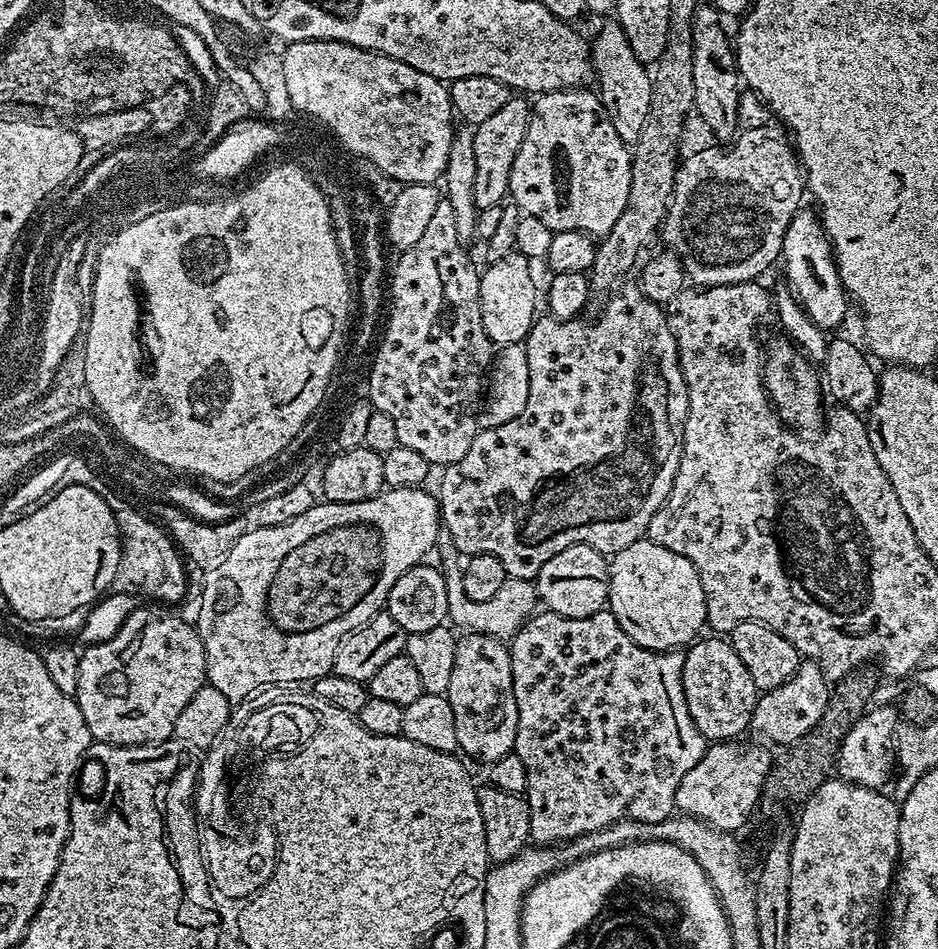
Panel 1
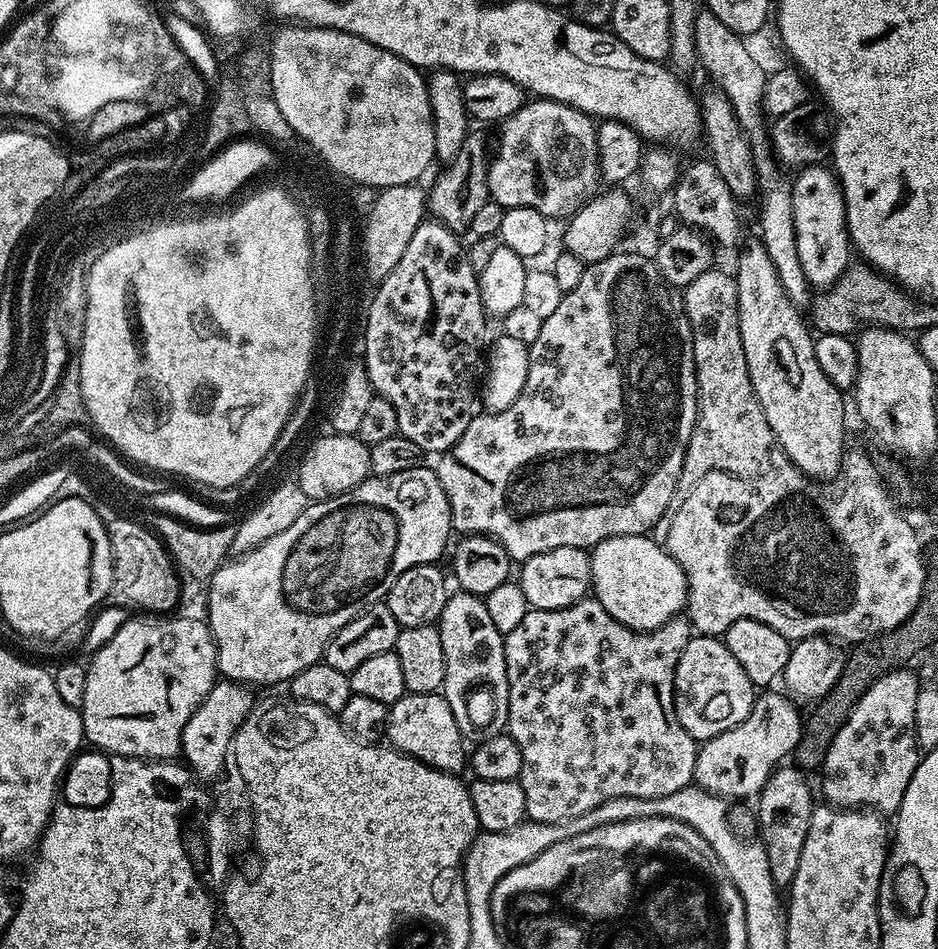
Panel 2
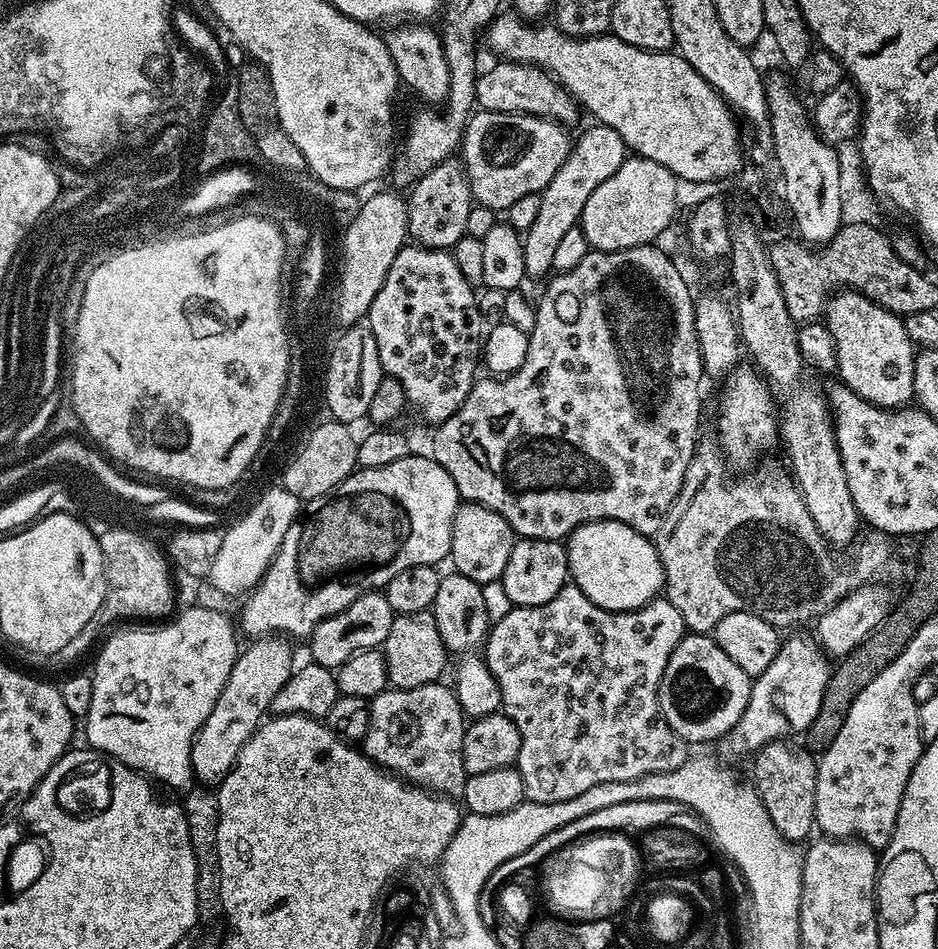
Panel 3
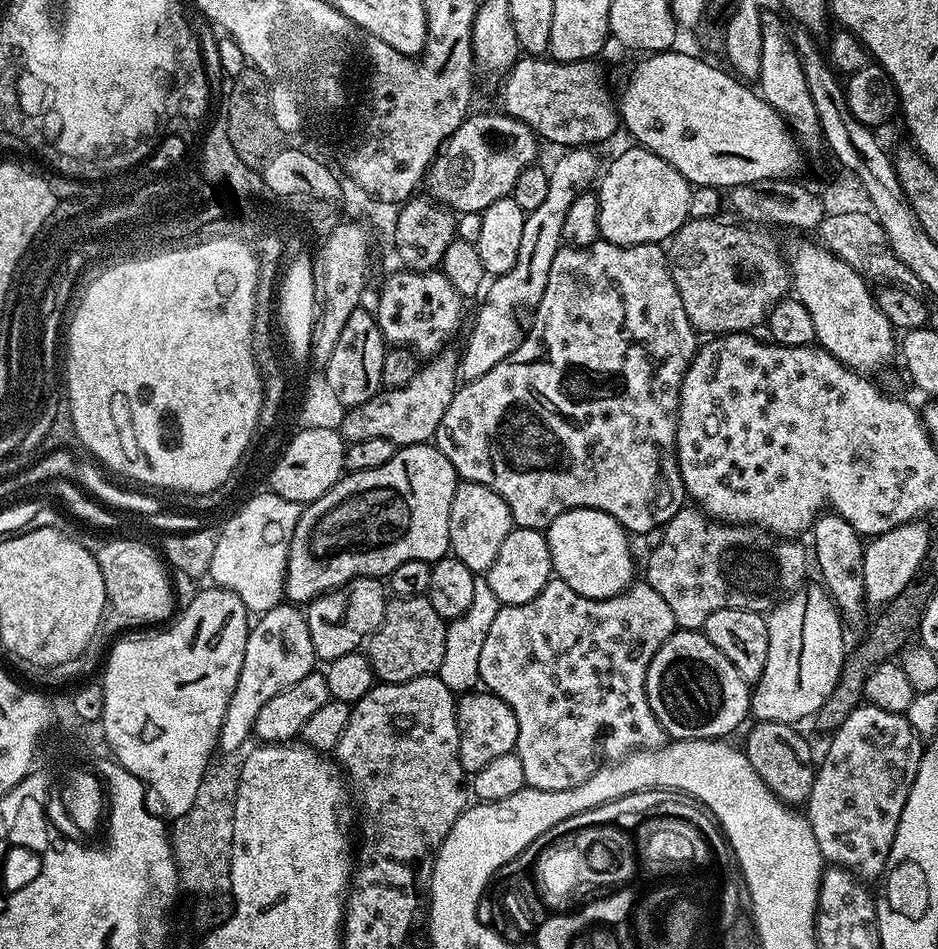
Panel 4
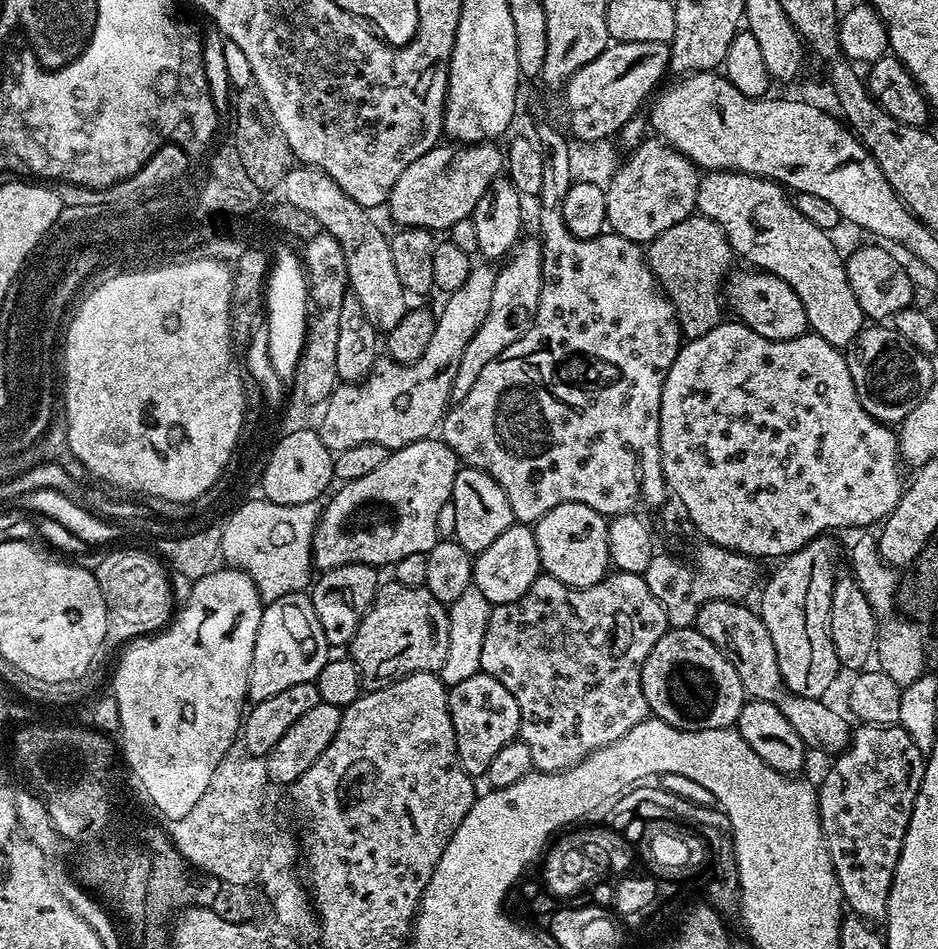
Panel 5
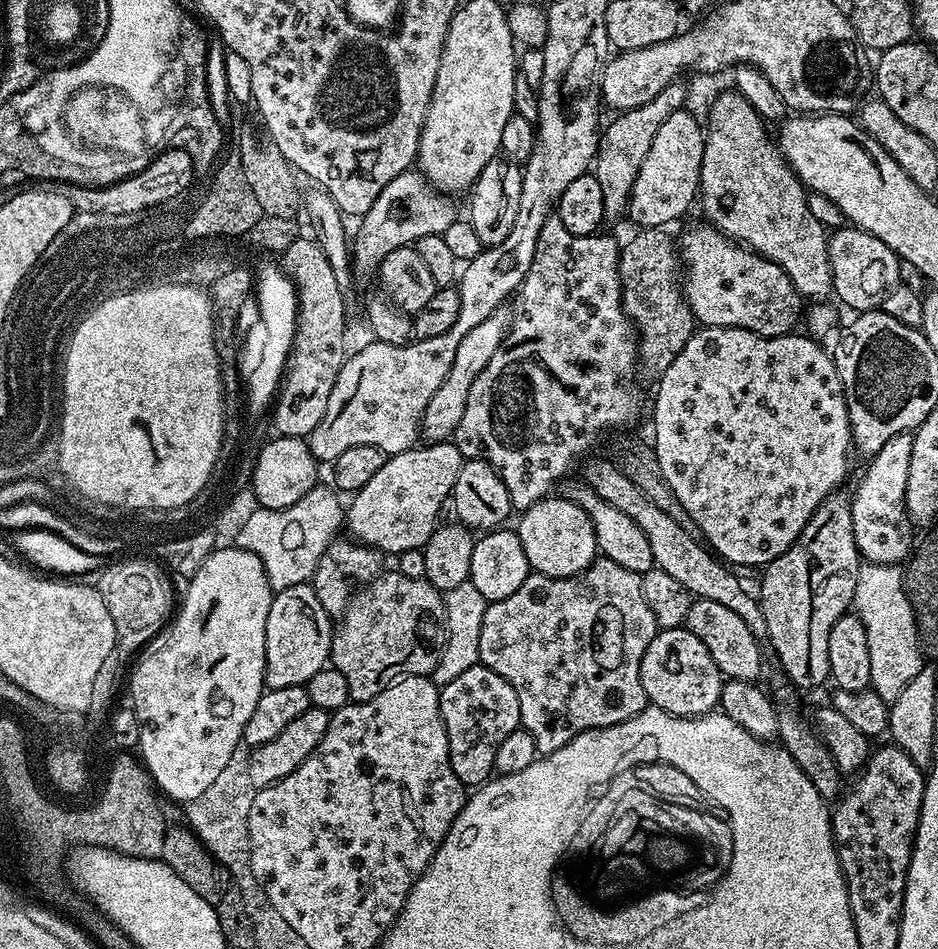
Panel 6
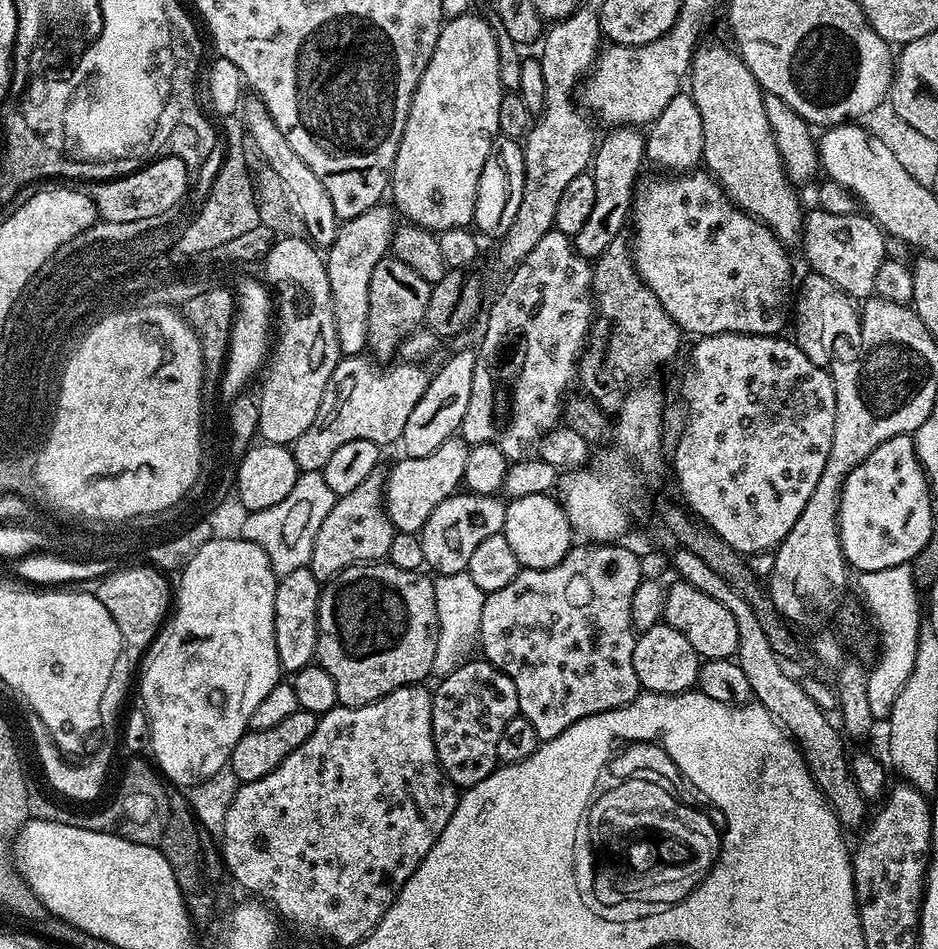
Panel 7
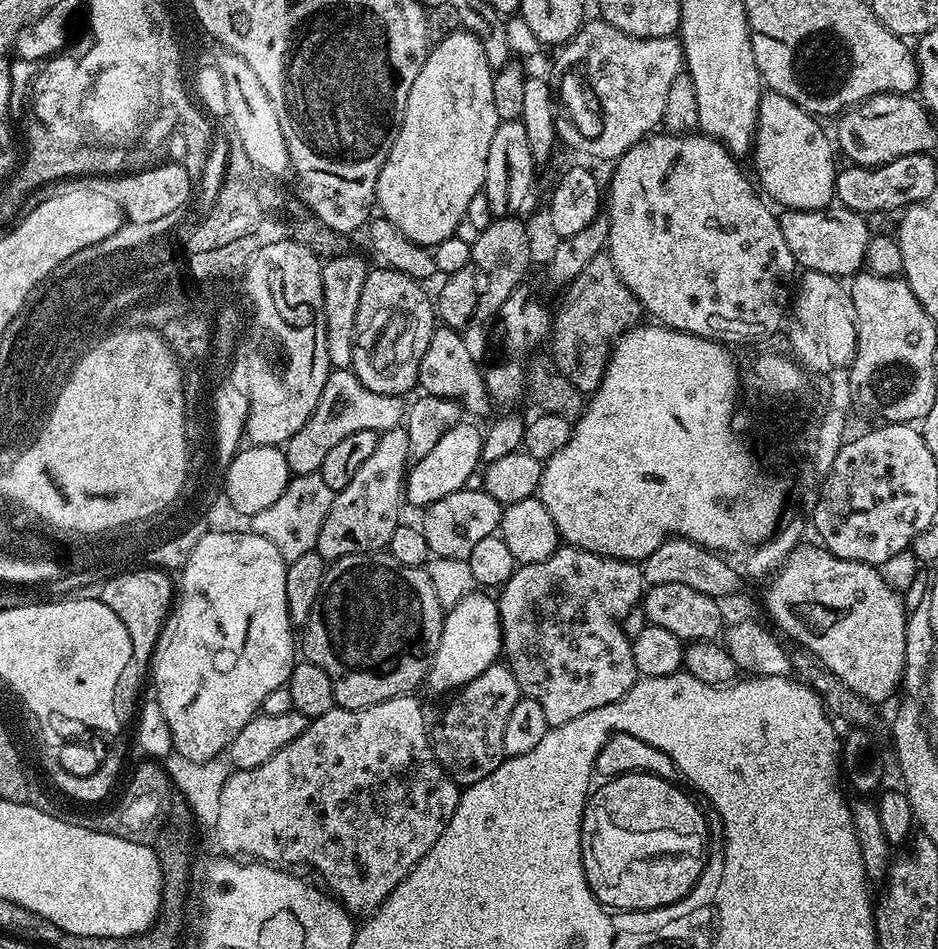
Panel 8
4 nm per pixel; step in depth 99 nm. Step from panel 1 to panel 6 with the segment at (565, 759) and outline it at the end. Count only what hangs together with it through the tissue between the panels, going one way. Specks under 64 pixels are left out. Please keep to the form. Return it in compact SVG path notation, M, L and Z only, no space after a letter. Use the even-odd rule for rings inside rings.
M597 558L592 561L591 566L585 572L579 572L576 576L530 574L526 578L526 582L522 582L522 586L518 586L518 590L514 590L514 594L510 594L510 598L502 598L489 603L486 614L482 618L482 638L478 638L480 663L485 668L494 670L494 674L506 678L506 682L510 682L510 686L514 686L514 694L518 694L521 725L534 738L537 749L561 748L566 746L566 742L570 742L586 730L605 728L606 726L614 726L618 722L626 722L630 718L634 718L634 714L649 707L648 695L646 690L642 690L642 682L640 681L640 663L658 629L650 606L646 606L640 578L641 575L635 573L634 570L626 570L625 567L614 561Z

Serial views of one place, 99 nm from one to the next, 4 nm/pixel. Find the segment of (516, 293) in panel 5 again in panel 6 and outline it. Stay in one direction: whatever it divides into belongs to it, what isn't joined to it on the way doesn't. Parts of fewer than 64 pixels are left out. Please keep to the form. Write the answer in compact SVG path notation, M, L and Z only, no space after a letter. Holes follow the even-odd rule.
M501 306L494 310L494 314L490 314L490 318L478 322L478 326L474 326L474 330L466 334L466 338L462 338L454 353L454 362L450 365L450 374L446 374L442 386L434 390L434 398L426 402L426 410L420 419L420 436L425 441L444 442L455 433L458 422L462 422L462 410L466 410L466 398L470 398L470 386L474 386L474 378L478 378L480 372L486 370L490 358L494 358L494 350L498 350L511 323L511 311Z

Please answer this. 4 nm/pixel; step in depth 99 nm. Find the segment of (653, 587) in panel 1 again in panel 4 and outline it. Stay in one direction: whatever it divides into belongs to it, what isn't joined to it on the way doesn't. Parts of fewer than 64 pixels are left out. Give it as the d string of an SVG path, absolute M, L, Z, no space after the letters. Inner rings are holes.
M593 508L566 510L546 529L553 573L578 594L605 600L633 583L636 564L632 561L629 533L610 514Z

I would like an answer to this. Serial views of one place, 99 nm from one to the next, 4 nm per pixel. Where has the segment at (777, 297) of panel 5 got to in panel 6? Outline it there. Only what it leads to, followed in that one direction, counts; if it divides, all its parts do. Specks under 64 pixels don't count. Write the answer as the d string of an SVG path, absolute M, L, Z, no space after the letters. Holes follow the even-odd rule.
M700 222L678 240L678 256L682 261L684 298L701 325L745 328L759 336L786 336L795 329L796 319L801 319L802 297L791 278L765 256L729 240L707 223Z

